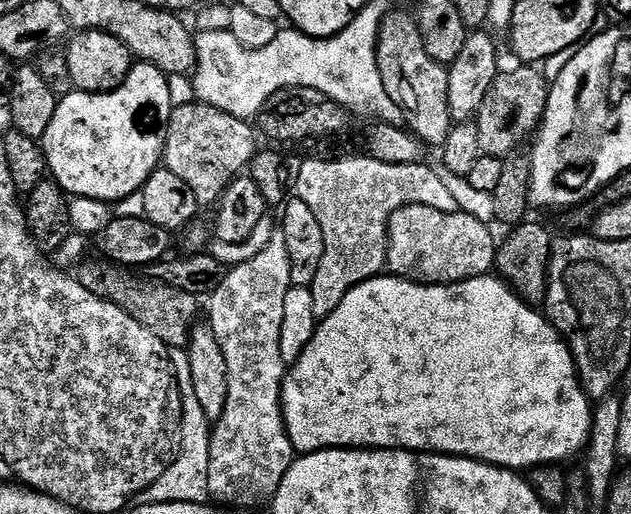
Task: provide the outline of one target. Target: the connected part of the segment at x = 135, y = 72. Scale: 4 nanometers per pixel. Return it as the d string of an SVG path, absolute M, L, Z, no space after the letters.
M144 63L134 64L129 70L129 77L112 93L69 91L66 97L62 96L58 100L55 115L44 137L39 141L48 176L70 198L86 197L106 203L121 201L124 197L132 198L145 184L145 180L162 164L165 127L174 108L169 77L154 65Z

